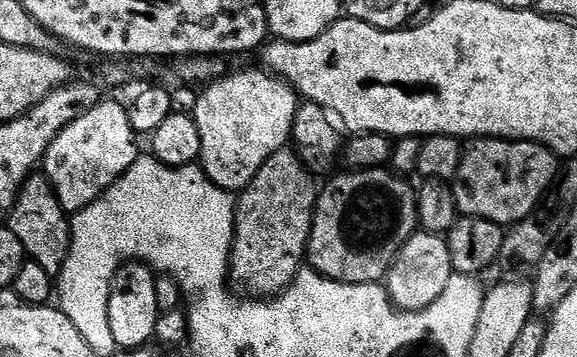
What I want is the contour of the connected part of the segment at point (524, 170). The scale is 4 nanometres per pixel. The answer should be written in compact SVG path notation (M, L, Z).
M472 138L463 150L456 177L450 182L461 217L477 216L501 226L514 225L538 207L558 176L556 153L529 140Z

